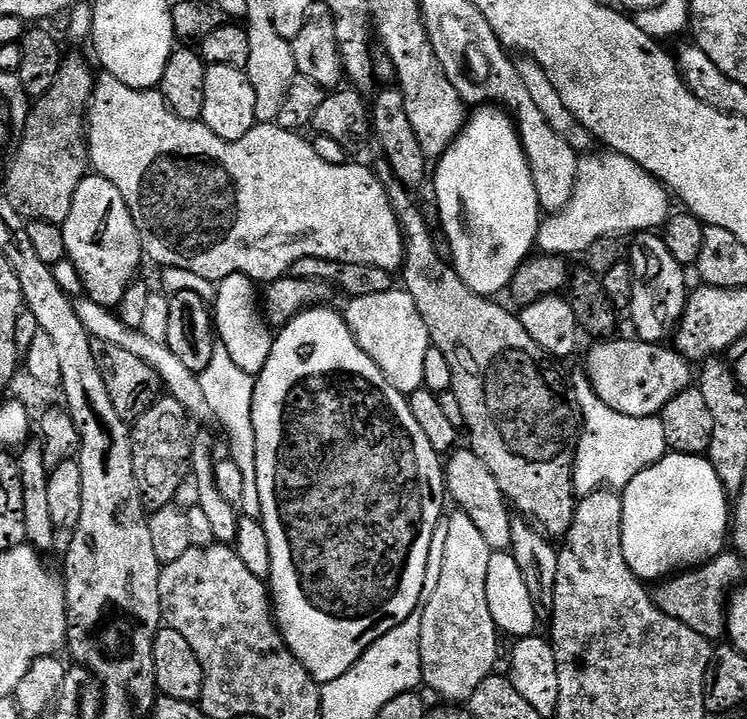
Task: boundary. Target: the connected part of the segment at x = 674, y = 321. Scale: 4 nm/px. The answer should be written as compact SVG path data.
M649 230L639 233L632 244L632 258L630 258L632 272L632 324L636 327L635 335L647 342L658 344L675 333L684 308L688 305L690 287L684 277L686 268L675 260L674 255L667 248L663 235Z

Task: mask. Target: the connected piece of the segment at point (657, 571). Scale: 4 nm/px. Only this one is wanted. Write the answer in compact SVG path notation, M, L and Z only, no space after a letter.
M681 452L666 454L654 466L637 472L623 488L622 495L622 554L626 554L630 570L634 570L640 580L659 582L681 570L699 568L725 551L730 536L730 497L722 482L718 482L714 466L704 456L687 456Z

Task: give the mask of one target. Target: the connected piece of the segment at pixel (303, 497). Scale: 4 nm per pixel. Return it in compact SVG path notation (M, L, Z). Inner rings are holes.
M313 306L313 307L311 307L311 308L309 308L309 309L307 309L307 310L305 310L305 311L302 311L302 312L299 312L299 313L298 313L298 315L297 315L297 316L296 316L296 317L295 317L295 318L294 318L294 319L293 319L293 320L292 320L292 321L291 321L291 322L290 322L290 323L288 323L288 324L287 324L287 325L286 325L286 326L285 326L285 327L284 327L284 328L281 328L281 329L279 329L279 331L277 331L277 332L276 332L276 333L275 333L275 336L274 336L274 339L273 339L273 341L272 341L272 349L271 349L271 350L270 350L270 358L266 358L266 366L265 366L265 367L264 367L264 369L262 369L262 371L261 371L261 372L260 372L260 375L259 375L259 376L257 376L257 377L255 377L255 381L256 381L256 389L255 389L255 390L254 390L254 438L255 438L255 439L256 439L256 465L257 465L257 466L258 466L258 498L262 498L262 514L261 514L261 515L260 515L260 519L261 519L261 520L263 520L263 521L264 521L264 529L265 529L265 530L266 530L266 538L267 538L267 539L268 539L268 541L269 541L269 542L270 542L270 562L271 562L271 563L272 563L272 575L271 575L271 577L270 577L270 585L271 585L271 584L272 584L272 596L271 596L271 592L270 592L270 600L271 600L271 603L272 603L272 600L273 600L273 602L274 602L274 603L276 603L276 612L275 612L275 608L274 608L274 620L275 620L275 623L276 623L276 624L277 624L277 625L278 625L278 627L279 627L279 629L280 629L280 631L281 631L281 632L283 632L283 634L284 634L284 640L285 640L285 642L286 642L286 643L288 643L288 649L290 649L290 651L291 651L291 652L293 652L293 653L294 653L294 654L295 654L295 656L296 656L296 657L297 657L297 658L298 658L298 662L302 662L302 666L306 666L306 670L307 670L307 671L308 671L308 672L309 672L309 673L310 673L310 674L311 674L311 675L312 675L312 676L313 676L313 678L315 678L315 679L316 679L316 681L317 681L317 682L319 682L319 683L320 683L320 684L321 684L321 685L326 685L326 684L329 684L329 683L330 683L330 682L334 682L334 678L342 678L342 674L346 674L346 670L350 670L350 666L354 666L354 662L358 662L358 658L362 658L362 654L366 654L366 650L367 650L367 649L368 649L368 648L369 648L369 647L370 647L370 646L374 646L374 642L378 642L378 638L382 638L382 634L386 634L386 633L387 633L387 632L389 632L389 631L390 631L390 630L394 630L394 626L398 626L398 625L399 625L399 624L401 624L401 623L402 623L402 622L406 622L406 618L410 618L410 617L411 617L411 616L414 616L414 615L417 615L417 612L418 612L418 609L419 609L419 608L420 608L420 607L421 607L421 604L422 604L422 601L423 601L423 600L424 600L424 599L425 599L425 596L426 596L426 585L427 585L427 584L428 584L428 583L429 583L429 580L430 580L430 563L429 563L429 564L428 564L428 559L430 559L430 558L431 558L431 556L432 556L432 559L433 559L433 556L434 556L434 548L433 548L433 552L432 552L432 535L434 535L434 534L435 534L435 532L436 532L436 530L437 530L437 532L438 532L438 525L439 525L439 524L440 524L440 523L441 523L441 522L439 522L439 521L438 521L438 519L436 519L436 511L438 511L438 510L439 510L439 509L440 509L440 508L441 508L441 505L440 505L440 504L439 504L439 503L438 503L438 500L428 500L428 496L421 496L421 489L420 489L420 483L417 483L417 479L416 479L416 472L417 472L417 471L416 471L416 464L412 464L412 444L416 444L416 440L412 440L412 436L416 436L416 432L420 432L420 431L422 431L422 430L423 430L423 429L425 429L425 425L424 425L424 424L423 424L423 423L421 423L421 424L412 424L412 417L414 417L414 415L416 415L416 412L415 412L415 413L413 413L413 414L411 414L411 416L404 416L404 420L400 420L400 416L396 416L396 412L404 412L404 406L405 406L405 404L407 404L407 403L408 403L408 402L410 402L410 400L409 400L409 397L408 397L408 396L407 396L407 395L405 395L405 393L403 393L403 392L400 392L400 391L398 391L398 390L397 390L397 389L396 389L396 390L395 390L395 392L392 392L392 389L393 389L393 388L395 388L395 387L394 387L394 385L392 385L392 386L391 386L391 387L390 387L390 388L388 388L388 386L389 386L389 384L391 384L391 382L389 382L389 380L388 380L388 379L387 379L387 378L386 378L386 374L382 374L382 370L378 370L378 366L377 366L377 365L376 365L376 363L375 363L375 362L373 362L373 361L372 361L372 359L371 359L371 358L370 358L370 354L366 354L366 350L362 350L362 349L361 349L361 348L360 348L360 347L359 347L359 346L358 346L358 342L357 342L357 341L356 341L356 340L355 340L355 338L354 338L354 337L353 337L353 336L352 336L352 332L351 332L351 330L350 330L350 329L348 329L348 324L347 324L347 322L346 322L346 321L345 321L345 320L344 320L344 318L343 318L343 315L341 315L341 313L340 313L340 312L339 312L339 311L337 311L337 312L335 312L335 310L334 310L334 309L332 309L332 308L328 308L328 307L329 307L329 306Z

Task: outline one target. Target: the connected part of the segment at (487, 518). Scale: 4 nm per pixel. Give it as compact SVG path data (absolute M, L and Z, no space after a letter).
M463 447L458 449L449 460L447 458L444 464L443 483L448 484L448 492L452 495L453 502L456 503L455 507L466 513L470 522L474 522L478 534L482 534L486 546L490 546L492 553L507 552L512 547L510 526L514 519L510 505L504 499L494 474L486 470L486 462L482 462L482 458L478 458L478 454L474 454L471 447Z

